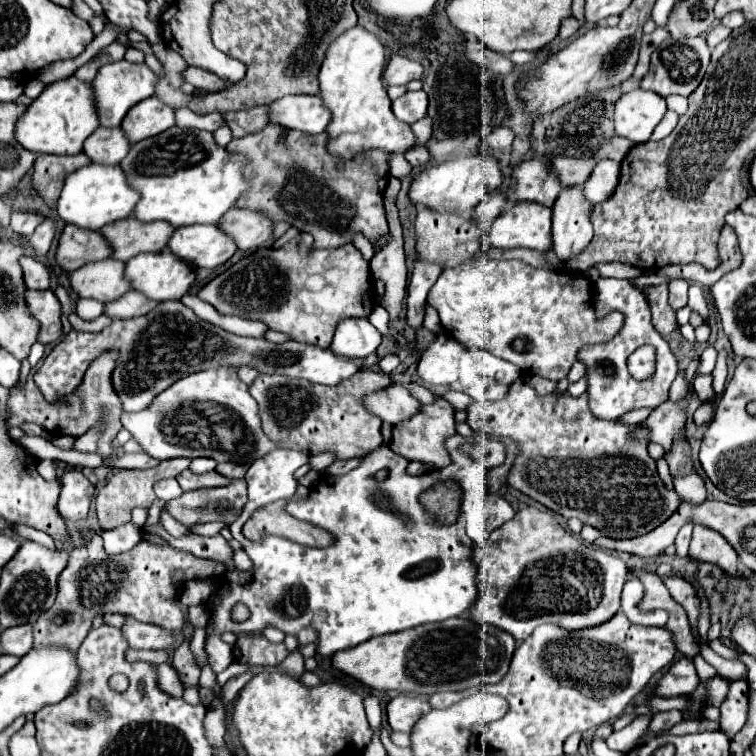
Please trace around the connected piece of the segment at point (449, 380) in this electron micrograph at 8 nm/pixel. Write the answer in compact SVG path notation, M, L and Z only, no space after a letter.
M439 334L421 356L417 366L419 376L433 386L451 386L459 374L457 362L461 352L463 346L459 342L447 338L447 334Z

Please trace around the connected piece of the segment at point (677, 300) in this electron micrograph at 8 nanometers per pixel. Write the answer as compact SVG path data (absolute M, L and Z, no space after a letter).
M671 280L669 288L669 302L671 302L671 308L677 310L677 308L683 308L687 306L687 280Z

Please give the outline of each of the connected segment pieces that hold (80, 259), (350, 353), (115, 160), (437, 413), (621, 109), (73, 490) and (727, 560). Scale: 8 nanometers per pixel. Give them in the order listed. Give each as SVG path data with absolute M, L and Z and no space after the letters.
M65 226L59 248L57 262L63 270L73 272L81 266L113 256L111 244L95 230L81 230L79 226Z
M347 318L337 324L331 350L345 358L363 358L381 344L379 330L365 318Z
M97 128L83 146L83 152L95 164L119 164L129 152L129 140L121 128Z
M437 398L429 406L421 406L421 414L409 418L409 422L399 422L393 428L393 438L389 442L389 448L397 452L399 456L407 460L417 460L423 464L431 464L435 470L441 470L451 464L449 452L445 452L445 440L455 434L455 418L453 418L453 408L447 400Z
M640 88L622 95L615 104L615 132L635 144L647 142L667 112L665 100Z
M67 470L61 476L61 494L57 508L63 518L77 522L83 518L83 514L89 512L93 494L95 486L79 470Z
M701 526L693 528L693 538L691 538L691 546L689 546L689 558L697 560L697 562L715 564L727 576L741 578L741 574L737 572L737 552L715 530L701 528Z

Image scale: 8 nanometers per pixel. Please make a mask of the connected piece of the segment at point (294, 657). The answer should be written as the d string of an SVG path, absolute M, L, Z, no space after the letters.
M299 646L283 660L283 664L281 664L281 668L283 670L287 670L287 674L289 676L293 676L293 678L297 678L297 676L301 676L303 672L305 672L305 666L303 666L303 656L301 656L301 652L299 652Z

